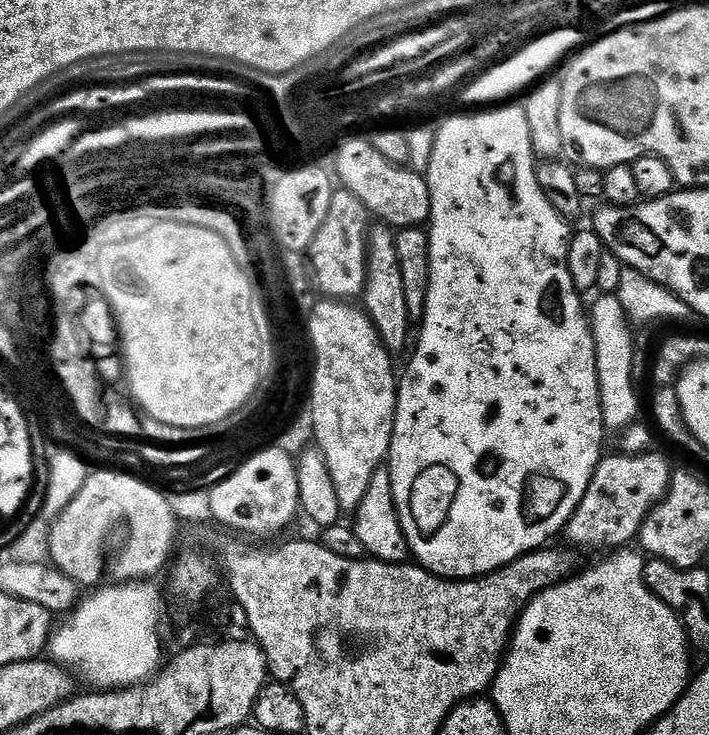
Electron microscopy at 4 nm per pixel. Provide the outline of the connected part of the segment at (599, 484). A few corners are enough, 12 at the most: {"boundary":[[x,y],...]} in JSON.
{"boundary":[[658,451],[601,459],[566,537],[620,550],[672,484]]}

